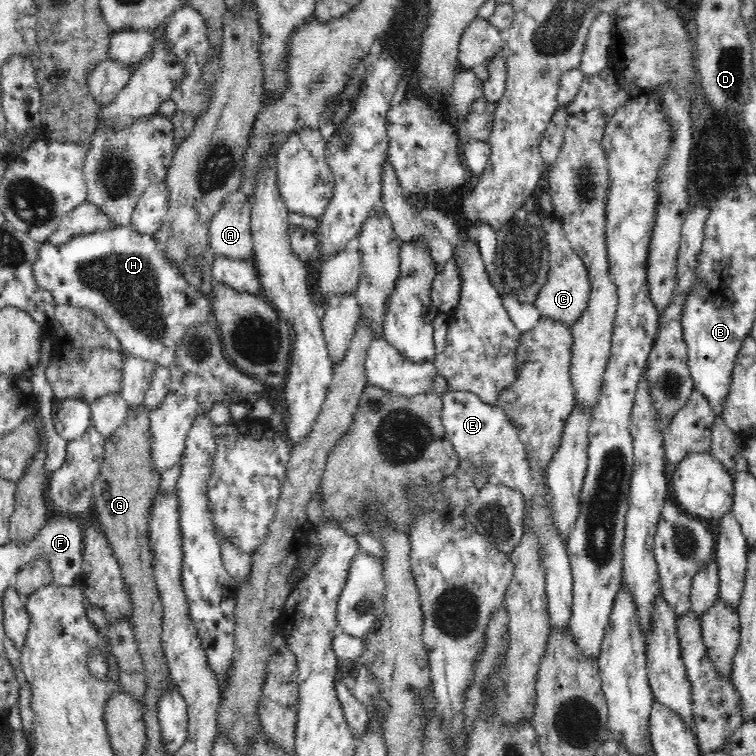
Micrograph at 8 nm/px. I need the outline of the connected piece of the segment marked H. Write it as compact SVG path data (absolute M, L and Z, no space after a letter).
M115 226L113 229L75 235L66 244L52 245L49 240L40 244L40 254L34 263L34 279L40 289L54 297L56 305L71 305L92 311L104 321L120 341L126 354L149 360L155 365L172 368L176 362L176 348L188 328L211 319L212 302L186 281L178 264L166 259L164 251L152 234L140 234L132 226Z

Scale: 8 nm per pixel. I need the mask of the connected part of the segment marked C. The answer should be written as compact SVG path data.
M554 219L549 223L545 238L549 249L549 276L546 285L536 296L535 306L542 318L556 320L571 328L576 324L576 320L580 319L582 312L588 308L588 299L592 292L588 269L580 256L572 250L567 234L558 220Z

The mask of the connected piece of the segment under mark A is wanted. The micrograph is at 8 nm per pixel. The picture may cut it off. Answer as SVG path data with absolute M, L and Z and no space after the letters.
M240 190L234 191L224 199L223 205L210 219L208 236L210 249L216 257L226 256L233 260L251 259L254 244L251 235L251 203L248 197Z

